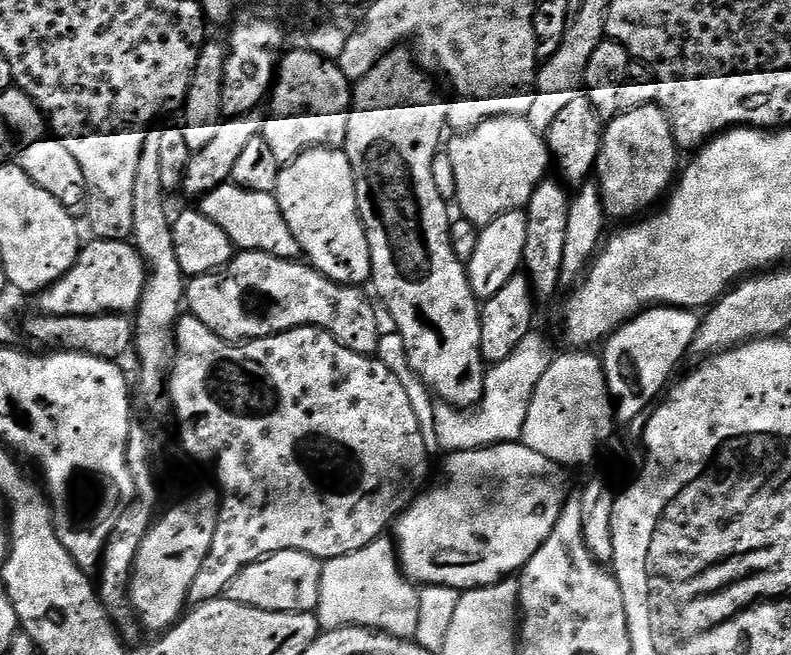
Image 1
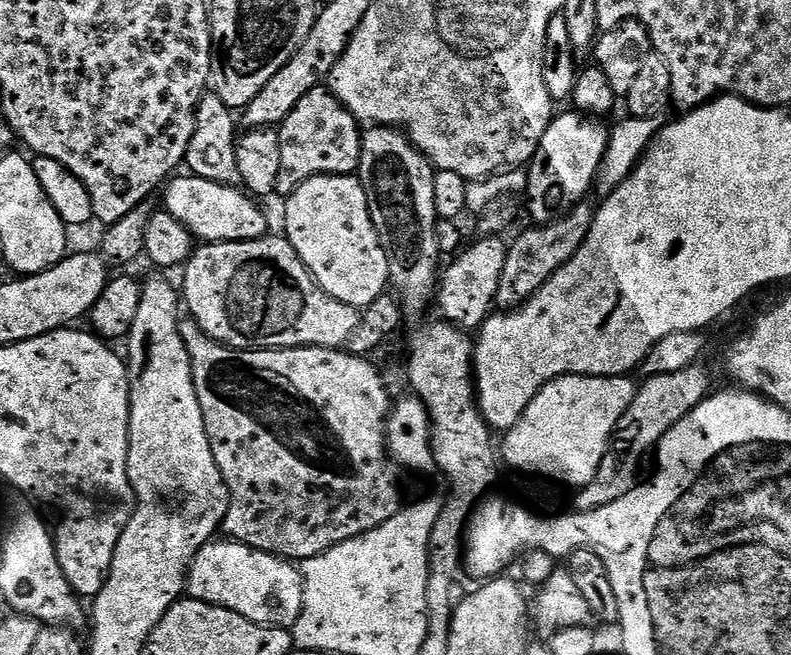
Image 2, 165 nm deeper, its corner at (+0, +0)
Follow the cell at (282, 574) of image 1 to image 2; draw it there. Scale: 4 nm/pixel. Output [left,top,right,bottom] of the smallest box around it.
[186,538,304,629]

